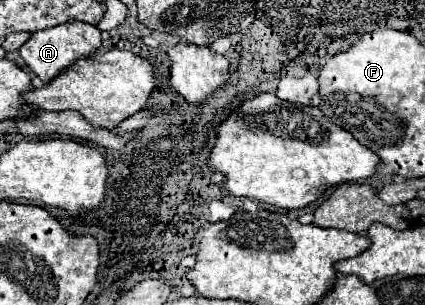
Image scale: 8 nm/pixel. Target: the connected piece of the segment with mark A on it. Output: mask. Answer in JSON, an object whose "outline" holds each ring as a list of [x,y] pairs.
{"outline":[[[67,22],[57,28],[35,32],[19,50],[25,64],[41,78],[43,84],[57,78],[61,72],[71,68],[79,58],[89,58],[101,46],[101,32],[93,24],[87,22]]]}

